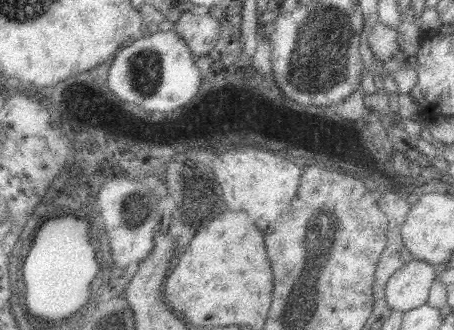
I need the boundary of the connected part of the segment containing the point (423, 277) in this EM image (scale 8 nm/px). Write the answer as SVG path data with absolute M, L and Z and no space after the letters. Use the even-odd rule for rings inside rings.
M411 260L395 270L384 289L390 311L405 313L425 305L435 278L434 267L423 261Z

